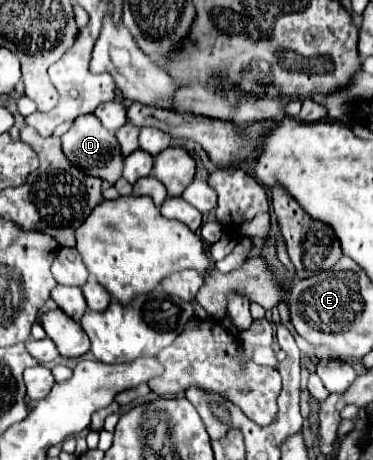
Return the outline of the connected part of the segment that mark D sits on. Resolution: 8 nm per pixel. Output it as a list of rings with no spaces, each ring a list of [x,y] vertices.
[[[80,115],[74,121],[74,125],[70,127],[70,131],[62,135],[62,151],[82,171],[86,171],[88,175],[100,177],[100,179],[108,181],[110,185],[114,185],[122,177],[124,157],[122,157],[120,145],[116,141],[114,133],[110,133],[108,129],[104,129],[102,123],[94,115]]]

